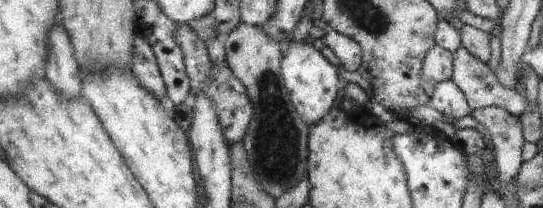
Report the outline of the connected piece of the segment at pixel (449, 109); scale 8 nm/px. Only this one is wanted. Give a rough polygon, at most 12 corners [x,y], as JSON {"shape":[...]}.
{"shape":[[452,80],[436,83],[428,106],[449,123],[473,113]]}

